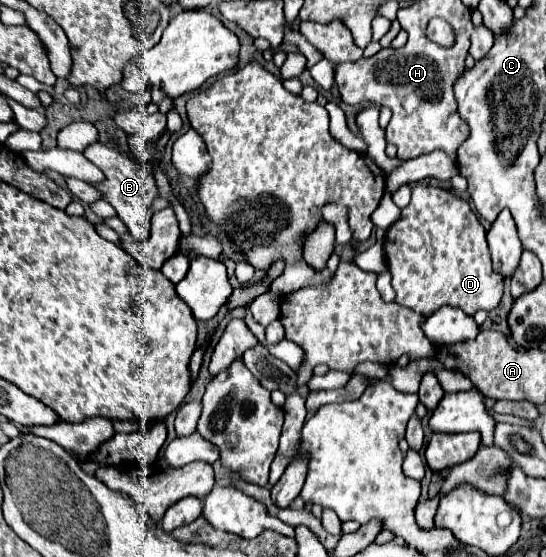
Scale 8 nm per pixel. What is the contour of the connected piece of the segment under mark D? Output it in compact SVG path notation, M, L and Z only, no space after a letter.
M413 185L411 203L401 211L401 217L387 229L383 241L385 257L389 273L393 275L393 289L395 289L395 303L407 309L413 309L421 315L431 315L435 309L449 305L459 307L467 315L475 315L475 311L485 309L491 311L499 305L503 295L503 277L493 273L489 249L485 241L485 229L479 223L477 215L471 211L469 203L455 197L449 191L429 185Z

